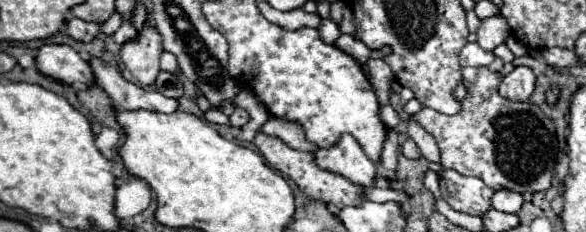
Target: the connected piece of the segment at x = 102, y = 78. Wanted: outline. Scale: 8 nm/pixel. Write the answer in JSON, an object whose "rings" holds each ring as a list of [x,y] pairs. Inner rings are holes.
{"rings":[[[93,59],[93,73],[97,77],[97,83],[107,91],[107,95],[113,99],[119,111],[145,109],[145,111],[175,113],[179,107],[177,99],[171,99],[159,91],[147,91],[143,87],[129,83],[127,79],[123,79],[123,75],[117,69],[109,67],[99,59]]]}

